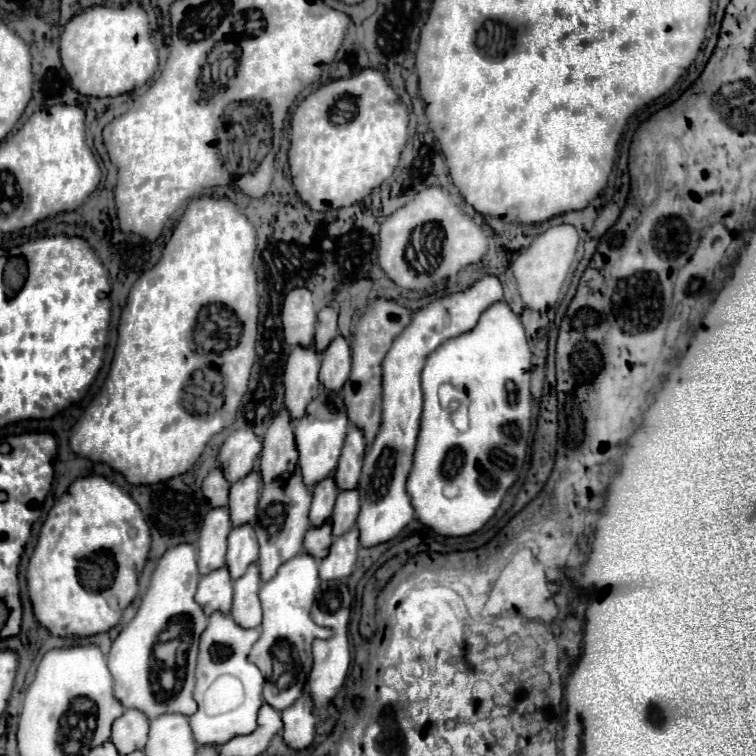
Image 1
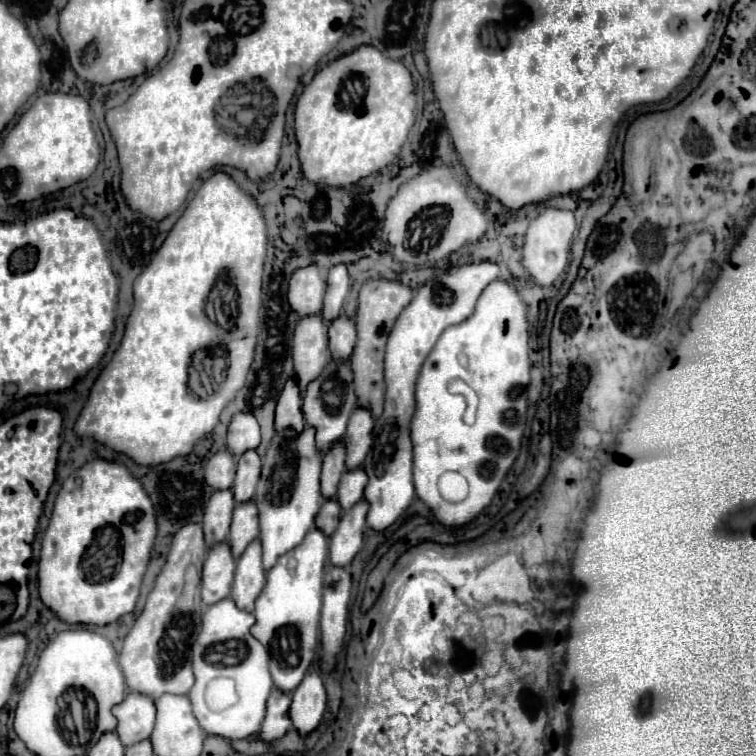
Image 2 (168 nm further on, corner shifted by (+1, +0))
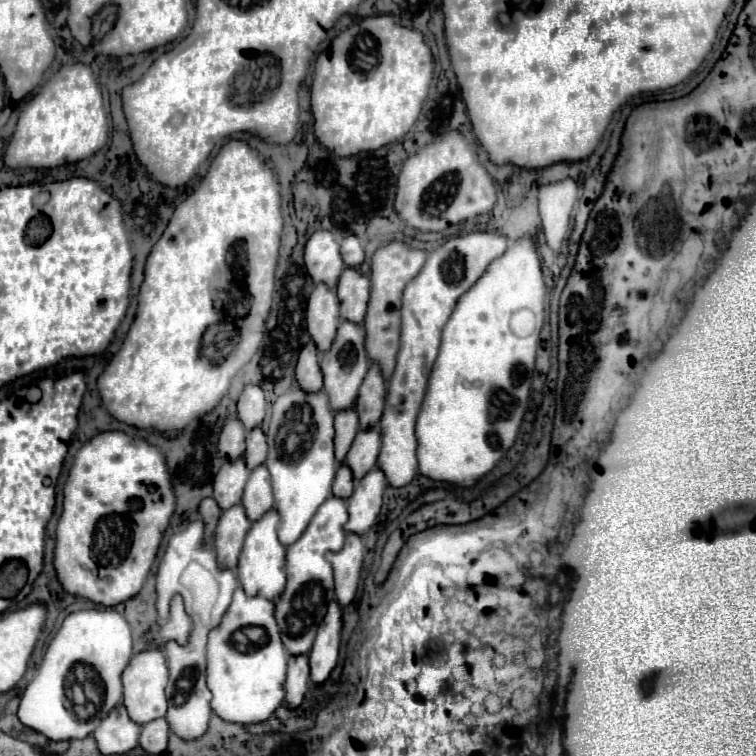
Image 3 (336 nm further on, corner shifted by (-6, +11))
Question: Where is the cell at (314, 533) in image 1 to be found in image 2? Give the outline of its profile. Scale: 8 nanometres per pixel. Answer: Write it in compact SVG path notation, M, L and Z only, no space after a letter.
M331 497L331 499L327 499L325 505L321 507L315 525L317 525L325 535L331 535L331 533L335 531L335 527L339 525L339 519L341 519L341 507L339 507L337 499Z

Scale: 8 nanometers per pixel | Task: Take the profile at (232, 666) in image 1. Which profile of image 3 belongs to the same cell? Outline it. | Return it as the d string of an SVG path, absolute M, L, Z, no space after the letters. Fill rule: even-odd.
M238 586L232 604L220 624L210 630L206 644L206 684L212 692L210 708L216 716L236 724L264 722L284 700L282 682L286 676L288 652L282 648L278 624L274 624L274 604L266 598L248 598ZM254 630L262 636L250 636ZM234 644L262 644L254 652L236 650Z

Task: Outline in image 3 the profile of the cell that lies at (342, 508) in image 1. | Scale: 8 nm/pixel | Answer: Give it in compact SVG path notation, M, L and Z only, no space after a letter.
M370 428L370 432L360 430L344 460L350 466L354 480L360 480L362 476L366 476L366 472L370 472L376 466L378 452L380 452L380 432L376 428Z

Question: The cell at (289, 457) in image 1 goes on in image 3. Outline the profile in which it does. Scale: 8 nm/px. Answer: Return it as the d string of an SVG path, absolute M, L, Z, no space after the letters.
M308 342L298 356L296 386L306 394L314 394L314 392L322 390L322 372L320 372L320 364L318 364L318 350L312 342Z

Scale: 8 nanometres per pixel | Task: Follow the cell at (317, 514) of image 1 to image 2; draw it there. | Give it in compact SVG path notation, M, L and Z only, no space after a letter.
M341 441L333 443L323 453L323 471L321 471L321 491L327 499L331 499L337 493L339 479L345 471L345 447Z

